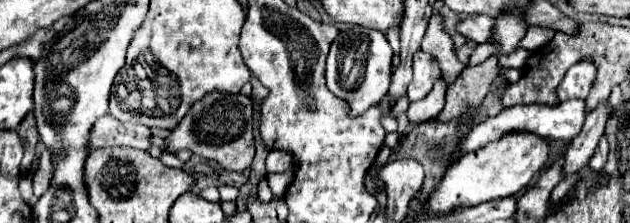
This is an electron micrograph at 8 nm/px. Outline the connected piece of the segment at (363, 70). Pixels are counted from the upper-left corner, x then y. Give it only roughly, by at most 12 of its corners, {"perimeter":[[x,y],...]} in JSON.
{"perimeter":[[348,27],[326,61],[328,89],[360,115],[390,87],[384,33]]}

